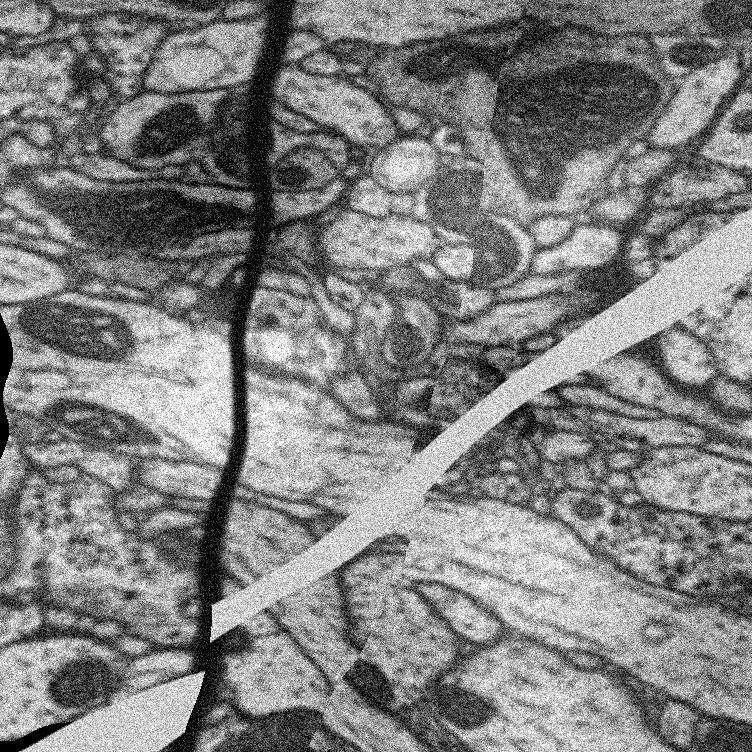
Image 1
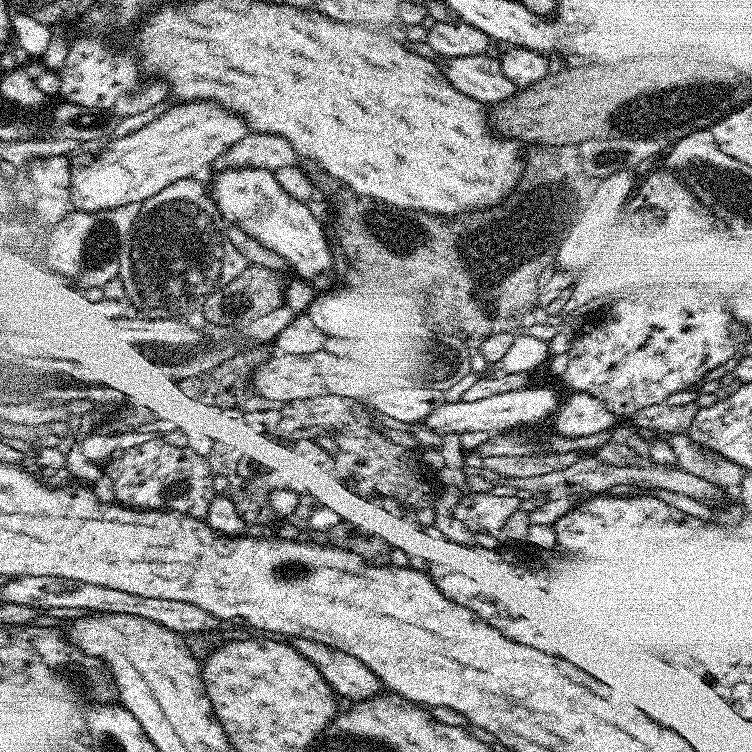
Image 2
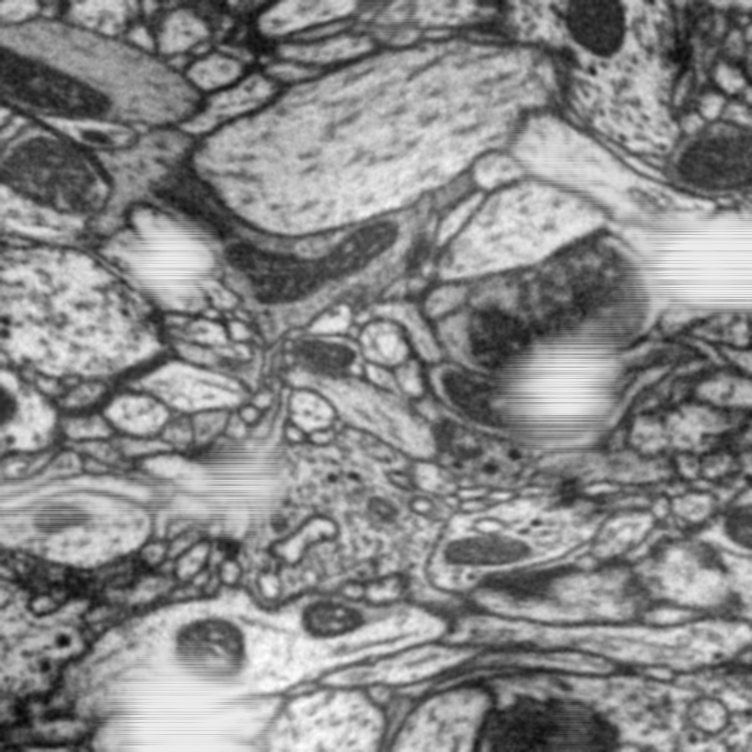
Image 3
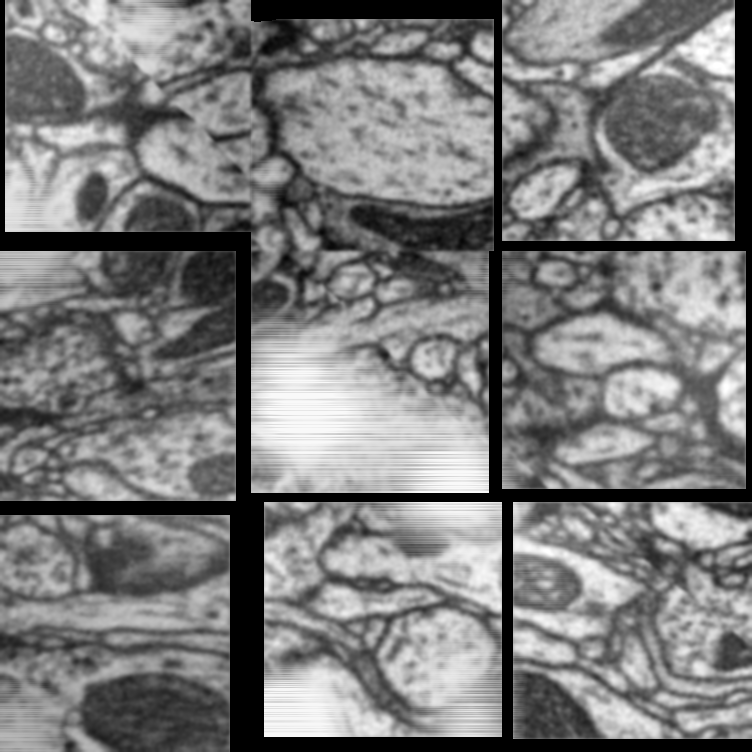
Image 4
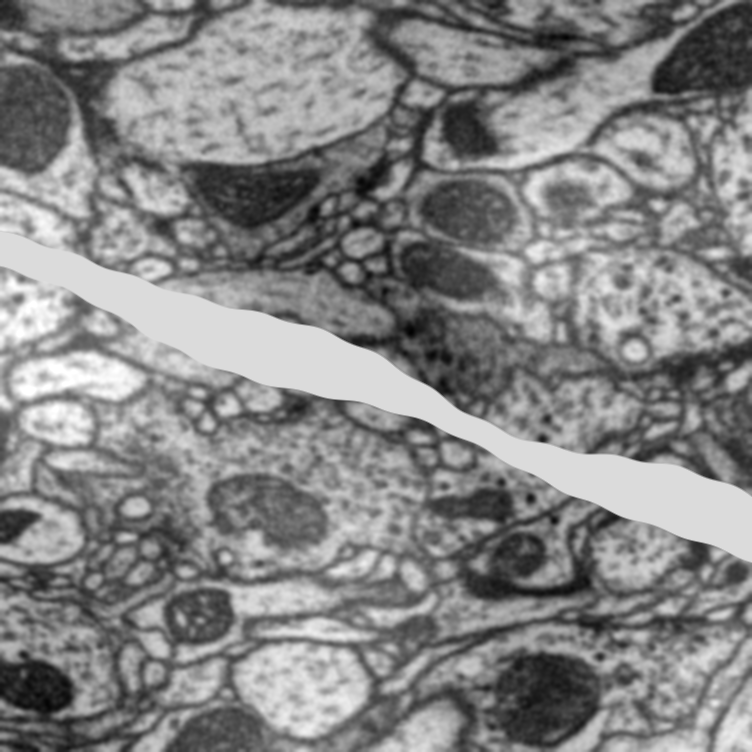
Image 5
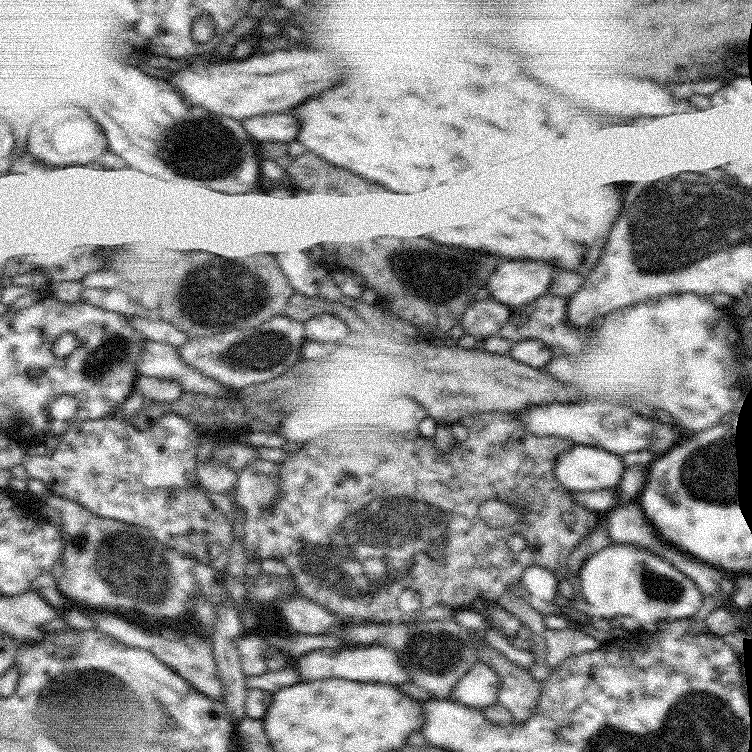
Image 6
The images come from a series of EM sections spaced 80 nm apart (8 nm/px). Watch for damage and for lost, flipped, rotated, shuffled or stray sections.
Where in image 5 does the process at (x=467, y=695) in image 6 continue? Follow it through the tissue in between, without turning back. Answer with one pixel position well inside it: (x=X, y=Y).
(x=156, y=644)

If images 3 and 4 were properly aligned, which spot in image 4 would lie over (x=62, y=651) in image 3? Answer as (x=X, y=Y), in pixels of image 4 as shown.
(x=694, y=608)

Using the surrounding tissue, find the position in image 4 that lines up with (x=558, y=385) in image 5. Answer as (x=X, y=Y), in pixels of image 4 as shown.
(x=144, y=411)

